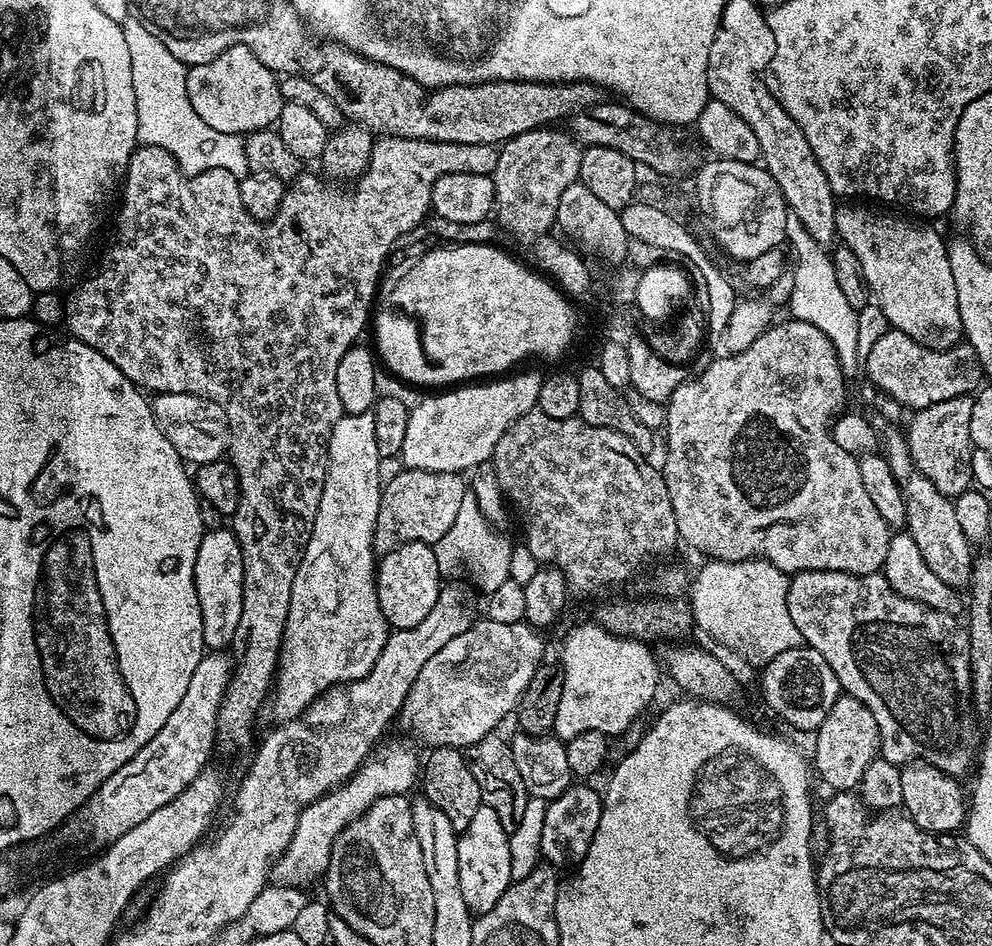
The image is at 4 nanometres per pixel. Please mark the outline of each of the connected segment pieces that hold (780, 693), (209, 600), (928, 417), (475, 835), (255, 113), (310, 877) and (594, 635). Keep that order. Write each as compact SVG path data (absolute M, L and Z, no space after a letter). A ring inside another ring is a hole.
M807 646L785 650L763 665L760 676L760 692L768 703L768 708L780 720L785 720L792 728L801 728L808 734L815 733L822 726L830 706L842 694L842 689L834 670L826 663L826 658L818 650Z
M223 526L212 531L205 531L202 542L198 546L198 558L194 558L194 590L198 594L198 606L202 610L202 638L208 650L224 650L231 645L234 634L238 630L238 622L242 622L242 582L244 581L244 563L242 550L238 546L238 538L231 527Z
M973 397L946 398L946 402L934 402L920 408L906 427L908 449L914 458L916 468L923 476L930 478L942 495L957 498L973 487L972 456L974 445L970 438L970 414Z
M480 803L474 818L470 818L470 826L466 826L458 836L458 882L462 886L462 899L476 916L484 916L494 906L498 906L498 898L506 894L512 883L510 874L510 842L509 835L502 828L498 815L490 806Z
M240 44L227 48L210 62L191 65L186 78L186 94L198 118L202 118L206 126L222 130L222 134L240 136L259 128L272 128L280 119L282 97L277 77L258 62L251 50Z
M389 742L383 743L348 780L320 796L299 815L294 837L271 867L270 876L275 883L303 888L314 881L317 883L333 863L333 842L350 821L360 817L378 798L410 792L420 774L420 760L410 747Z
M599 623L582 624L578 628L572 629L568 637L564 640L564 653L558 657L559 663L564 669L564 681L562 682L562 702L558 702L558 718L554 718L554 734L559 740L567 742L570 738L578 738L578 734L582 734L586 730L598 730L602 735L609 738L615 738L619 732L624 732L636 719L640 716L640 711L647 706L648 702L655 698L656 687L660 684L660 676L662 680L662 668L658 663L658 656L651 652L647 643L641 642L631 636L616 636L612 632L601 628Z

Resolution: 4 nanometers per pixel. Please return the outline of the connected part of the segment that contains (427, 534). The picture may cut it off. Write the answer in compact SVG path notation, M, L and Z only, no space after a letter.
M404 468L392 481L383 485L378 506L378 522L374 526L372 550L383 554L410 542L435 544L450 530L462 496L466 491L465 477L458 472L431 472L417 468Z

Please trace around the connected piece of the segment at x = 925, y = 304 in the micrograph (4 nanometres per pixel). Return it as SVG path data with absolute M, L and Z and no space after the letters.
M844 202L836 210L836 236L844 239L841 240L843 247L852 251L857 258L871 299L889 320L887 323L902 330L902 334L910 334L910 338L925 344L927 348L953 348L961 343L964 334L962 314L958 314L958 289L954 287L954 273L950 270L945 237L940 237L928 224L931 223L917 222L888 210L877 210L864 202Z

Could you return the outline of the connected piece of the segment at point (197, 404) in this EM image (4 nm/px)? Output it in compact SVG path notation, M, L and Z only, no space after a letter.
M158 392L151 397L150 403L162 434L166 434L166 442L178 450L181 460L199 466L221 459L227 453L230 437L222 406L185 392Z

